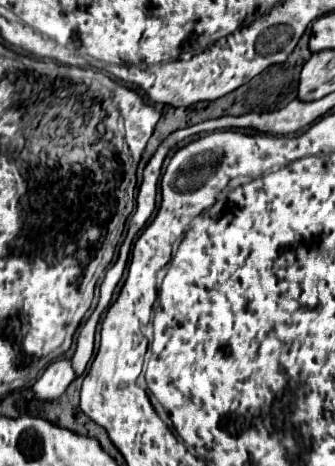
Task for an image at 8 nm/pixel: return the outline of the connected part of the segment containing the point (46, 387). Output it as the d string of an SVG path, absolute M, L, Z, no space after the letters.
M62 357L48 365L44 375L32 385L32 391L38 401L54 401L60 395L64 395L64 391L72 381L74 381L74 369L70 361Z

